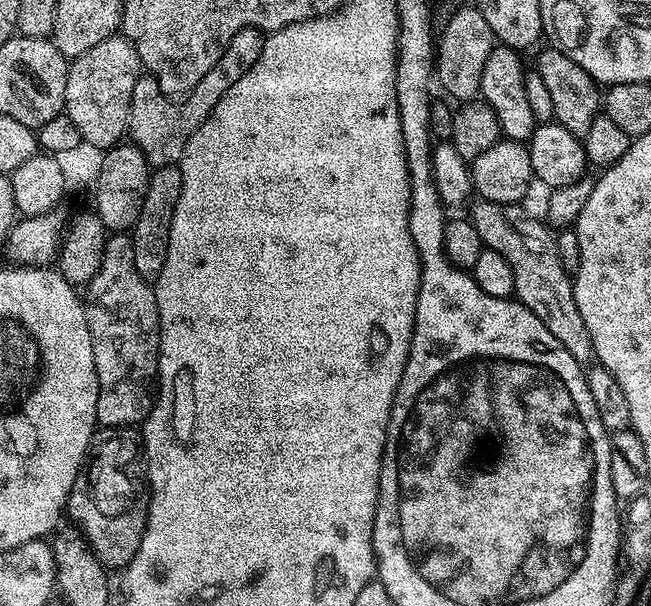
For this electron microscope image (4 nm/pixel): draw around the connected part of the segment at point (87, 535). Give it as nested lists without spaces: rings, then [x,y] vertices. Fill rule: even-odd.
[[[101,427],[98,436],[99,439],[88,448],[84,464],[70,490],[66,516],[77,524],[73,525],[105,569],[123,570],[134,558],[146,526],[150,495],[148,469],[135,427]]]

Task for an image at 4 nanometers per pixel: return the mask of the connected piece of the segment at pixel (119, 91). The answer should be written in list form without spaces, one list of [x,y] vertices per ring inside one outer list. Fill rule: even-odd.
[[[117,34],[98,42],[86,54],[75,57],[68,65],[64,112],[78,126],[85,145],[107,150],[123,141],[128,130],[130,102],[134,98],[134,82],[142,75],[142,65],[134,46]]]

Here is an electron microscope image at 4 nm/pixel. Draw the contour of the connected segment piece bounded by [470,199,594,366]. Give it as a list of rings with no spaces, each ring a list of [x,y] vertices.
[[[477,199],[475,203],[471,205],[473,208],[470,213],[474,230],[478,230],[478,238],[482,238],[485,248],[502,254],[502,258],[510,262],[514,270],[515,299],[527,306],[543,322],[546,330],[550,330],[550,334],[554,334],[554,338],[558,338],[558,342],[562,342],[562,346],[570,350],[570,354],[580,365],[591,365],[594,353],[590,330],[586,330],[582,314],[578,314],[572,289],[574,280],[569,269],[562,266],[553,229],[543,219],[540,221],[527,216],[520,204],[495,204],[482,199]]]

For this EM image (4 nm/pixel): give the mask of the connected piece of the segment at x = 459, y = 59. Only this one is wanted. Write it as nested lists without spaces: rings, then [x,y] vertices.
[[[475,6],[460,8],[444,24],[444,29],[439,29],[436,41],[436,70],[438,84],[444,87],[445,97],[453,96],[456,102],[472,102],[480,96],[480,83],[482,82],[482,66],[486,66],[486,58],[490,58],[490,50],[494,46],[494,37],[486,18]]]

